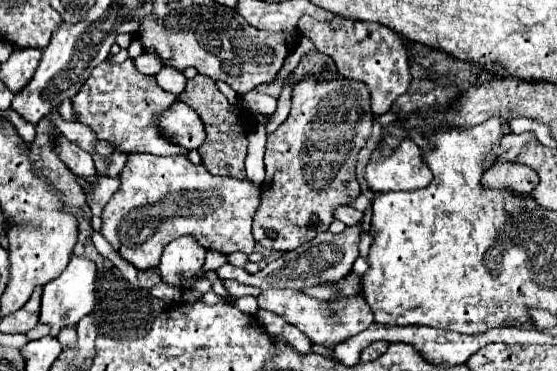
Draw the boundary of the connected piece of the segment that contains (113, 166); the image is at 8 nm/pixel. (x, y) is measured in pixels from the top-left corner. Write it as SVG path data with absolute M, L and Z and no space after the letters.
M116 150L108 160L108 176L116 176L116 174L120 174L122 172L122 168L124 168L124 164L126 164L126 154L124 152L120 152L120 150Z

